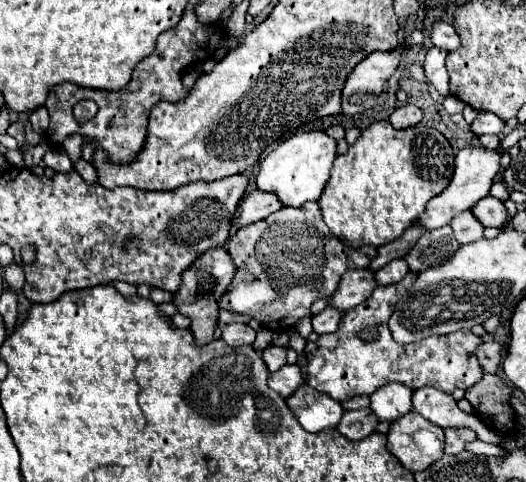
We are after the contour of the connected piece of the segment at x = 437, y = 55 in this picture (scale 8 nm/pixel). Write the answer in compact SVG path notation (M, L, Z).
M428 48L426 52L426 60L424 60L424 70L426 70L426 76L428 76L428 82L434 84L434 88L444 96L448 98L448 72L446 72L446 66L444 66L444 60L446 60L446 50L442 48Z

